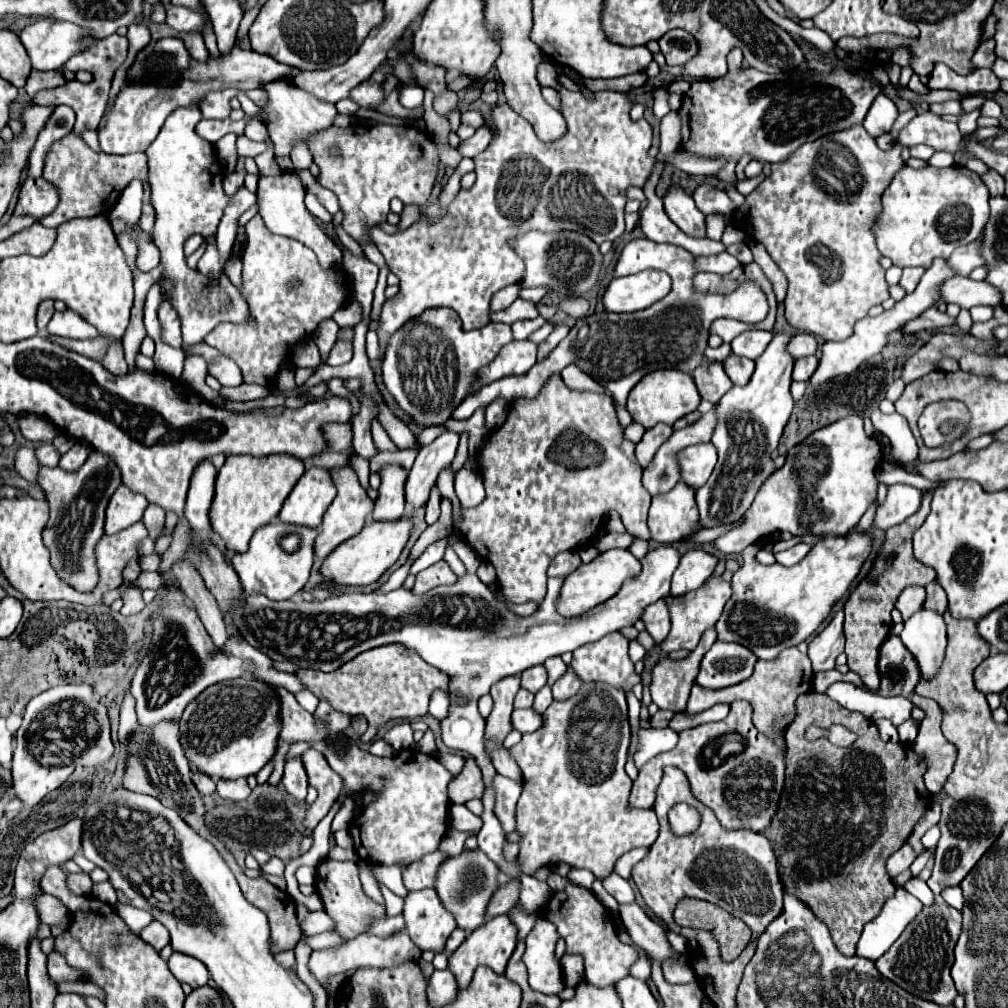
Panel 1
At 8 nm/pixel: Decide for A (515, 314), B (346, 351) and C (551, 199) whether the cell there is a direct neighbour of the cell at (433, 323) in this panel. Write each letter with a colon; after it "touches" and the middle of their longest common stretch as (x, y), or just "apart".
A: touches (501, 322)
B: apart
C: touches (424, 312)

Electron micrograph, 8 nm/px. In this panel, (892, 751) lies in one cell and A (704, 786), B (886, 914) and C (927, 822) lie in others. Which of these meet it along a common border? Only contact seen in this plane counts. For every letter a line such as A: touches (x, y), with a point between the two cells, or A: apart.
A: touches (782, 790)
B: touches (872, 920)
C: touches (919, 820)

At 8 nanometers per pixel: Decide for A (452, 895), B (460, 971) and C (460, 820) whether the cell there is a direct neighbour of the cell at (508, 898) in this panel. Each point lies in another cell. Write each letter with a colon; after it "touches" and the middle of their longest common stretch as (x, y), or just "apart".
A: touches (488, 903)
B: touches (497, 915)
C: apart

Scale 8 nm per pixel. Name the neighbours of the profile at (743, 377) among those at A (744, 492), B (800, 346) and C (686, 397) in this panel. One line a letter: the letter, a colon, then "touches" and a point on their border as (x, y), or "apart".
A: touches (749, 377)
B: apart
C: apart

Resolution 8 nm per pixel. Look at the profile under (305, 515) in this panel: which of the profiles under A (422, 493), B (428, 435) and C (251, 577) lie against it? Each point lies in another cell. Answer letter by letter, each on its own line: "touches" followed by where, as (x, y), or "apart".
A: apart
B: apart
C: touches (297, 524)

